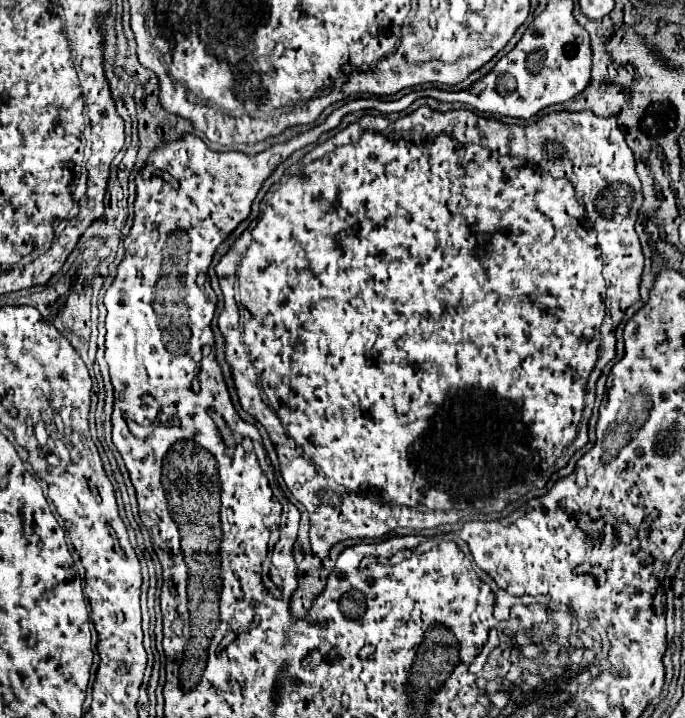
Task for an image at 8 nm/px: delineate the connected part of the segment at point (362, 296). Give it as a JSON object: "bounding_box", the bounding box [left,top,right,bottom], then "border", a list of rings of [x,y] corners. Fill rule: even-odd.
{"bounding_box":[216,107,644,557],"border":[[[418,107],[416,111],[400,117],[398,121],[388,121],[384,117],[372,115],[362,117],[358,123],[348,125],[344,131],[318,145],[314,151],[310,151],[304,159],[300,159],[286,171],[286,177],[280,181],[278,187],[274,187],[264,203],[260,219],[252,229],[250,245],[244,241],[242,245],[232,247],[232,251],[222,257],[222,271],[220,265],[216,267],[220,289],[224,293],[224,311],[218,319],[218,327],[226,341],[238,339],[248,345],[252,363],[262,377],[260,389],[264,389],[264,395],[272,405],[276,419],[280,421],[280,425],[284,425],[284,429],[276,427],[276,431],[268,431],[268,435],[276,447],[284,483],[310,513],[310,541],[312,551],[318,557],[328,557],[332,545],[350,537],[378,539],[398,527],[426,529],[428,517],[424,521],[418,509],[492,513],[502,511],[508,503],[520,499],[532,487],[544,487],[554,471],[556,459],[562,455],[562,449],[576,437],[576,429],[584,409],[584,393],[588,395],[588,389],[592,387],[590,383],[594,383],[592,379],[598,377],[596,371],[600,373],[602,367],[616,355],[614,329],[622,321],[624,311],[640,299],[638,285],[644,257],[638,235],[634,231],[634,223],[638,217],[638,207],[642,205],[642,197],[636,197],[634,201],[632,195],[642,191],[640,179],[634,169],[634,155],[626,145],[622,131],[604,129],[604,119],[596,117],[592,111],[552,111],[542,115],[532,125],[502,123],[502,129],[500,123],[502,121],[484,119],[466,109],[438,113],[430,107]],[[506,151],[520,151],[528,161],[524,157],[512,157]],[[316,465],[340,485],[324,477],[324,473],[320,473]],[[402,493],[412,497],[412,505],[416,509],[406,505],[380,503],[372,499],[400,497]]]}

